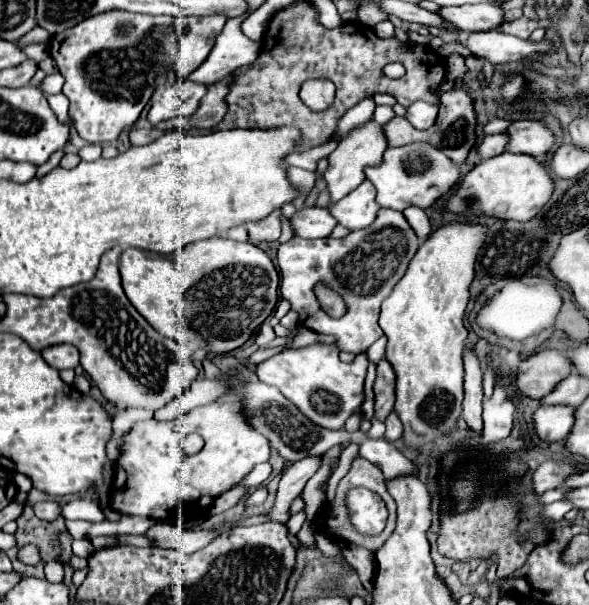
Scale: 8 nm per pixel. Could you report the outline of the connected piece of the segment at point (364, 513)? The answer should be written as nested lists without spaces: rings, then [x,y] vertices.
[[[351,488],[347,492],[347,510],[351,526],[365,536],[379,536],[387,522],[387,508],[381,496],[369,488]]]

